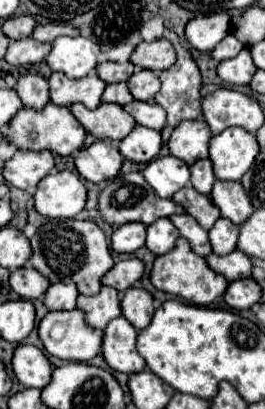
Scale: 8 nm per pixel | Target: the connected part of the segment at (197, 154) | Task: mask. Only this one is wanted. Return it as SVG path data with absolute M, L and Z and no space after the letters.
M186 120L174 128L168 140L168 148L172 156L192 166L196 160L208 158L210 138L212 134L208 124L204 124L204 120Z

